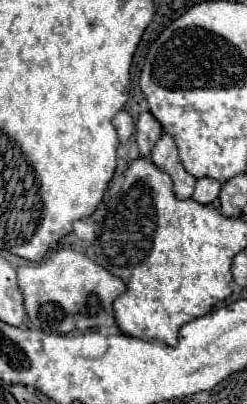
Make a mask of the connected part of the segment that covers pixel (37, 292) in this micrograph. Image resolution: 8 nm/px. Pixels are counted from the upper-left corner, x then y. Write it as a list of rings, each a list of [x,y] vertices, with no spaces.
[[[72,248],[54,252],[46,262],[38,266],[20,266],[18,288],[22,292],[30,322],[36,328],[52,334],[68,334],[74,330],[84,332],[98,326],[116,326],[112,302],[126,290],[120,278],[112,276],[106,268]]]

